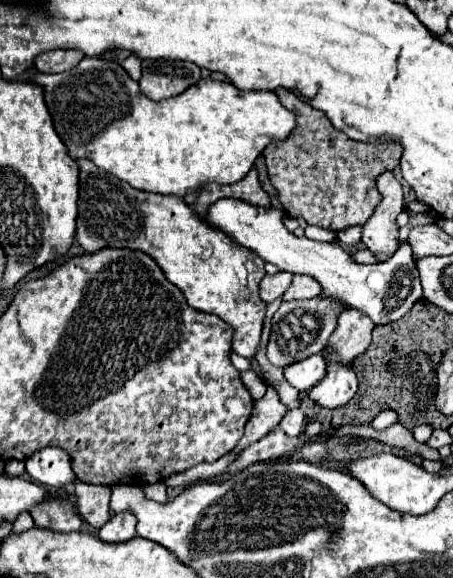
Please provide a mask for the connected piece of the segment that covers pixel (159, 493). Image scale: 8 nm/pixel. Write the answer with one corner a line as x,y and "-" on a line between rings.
164,481
153,484
144,484
142,488
147,498
159,503
166,503
168,501
167,486

